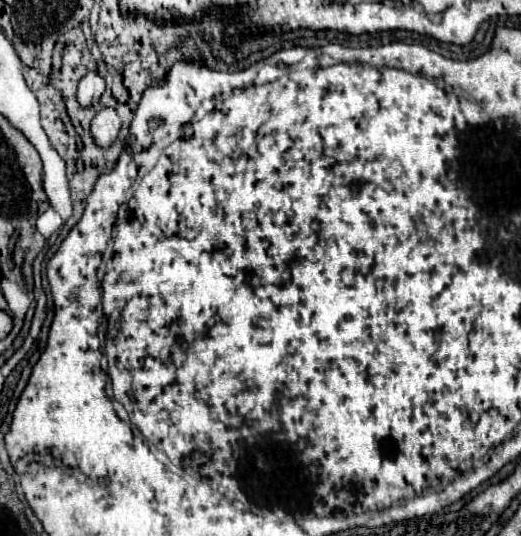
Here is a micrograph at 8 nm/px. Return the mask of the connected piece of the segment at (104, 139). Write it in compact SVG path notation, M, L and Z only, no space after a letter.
M101 107L91 123L93 139L99 143L99 147L109 147L115 141L115 135L121 129L121 119L113 107Z

